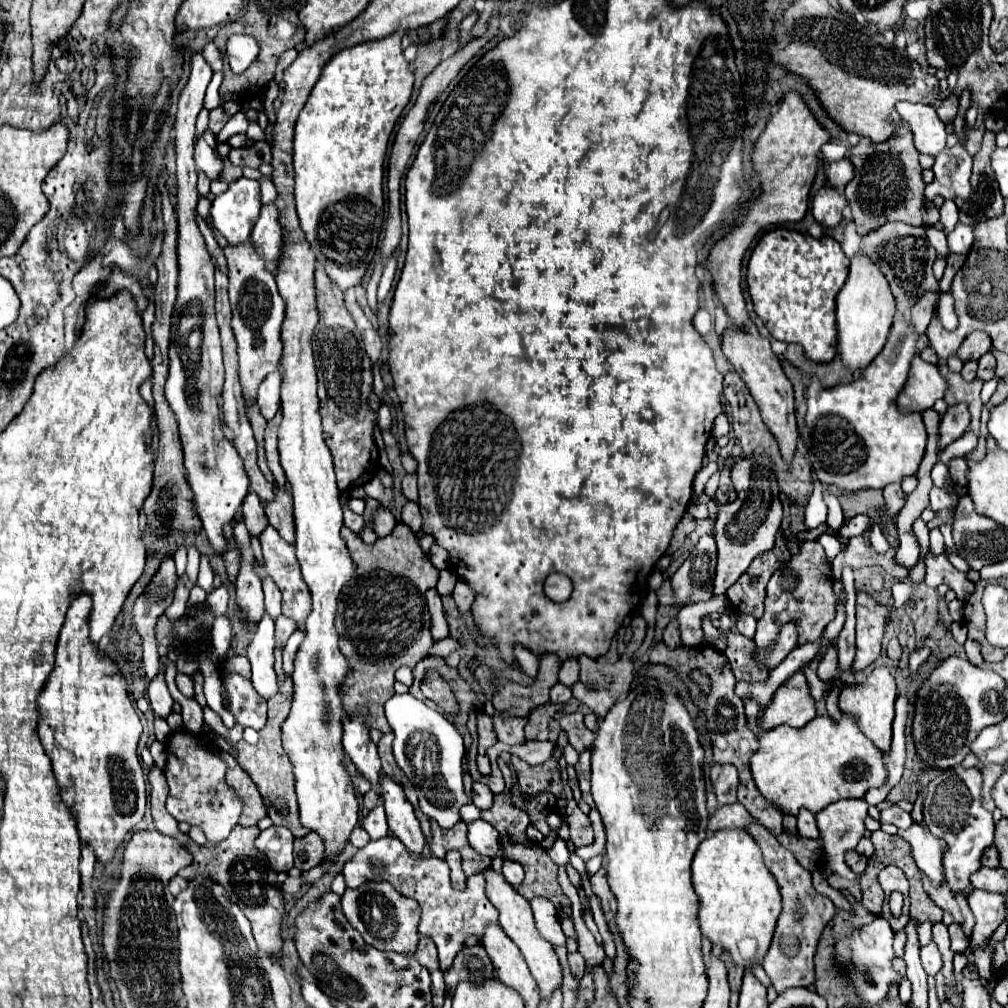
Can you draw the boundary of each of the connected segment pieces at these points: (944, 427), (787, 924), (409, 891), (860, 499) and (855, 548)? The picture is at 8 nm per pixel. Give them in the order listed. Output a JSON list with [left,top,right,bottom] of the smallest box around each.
[[938,403,970,451],[746,819,836,993],[342,835,498,971],[842,489,882,523],[832,537,908,581]]

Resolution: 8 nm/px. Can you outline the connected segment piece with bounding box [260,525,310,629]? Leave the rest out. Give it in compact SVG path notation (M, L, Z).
M268 525L262 531L260 543L262 543L264 563L266 563L264 573L270 575L276 581L276 585L280 587L280 591L282 591L282 615L292 617L298 623L298 629L304 629L304 621L306 621L306 617L310 613L310 591L306 589L306 583L302 581L298 561L296 561L296 555L294 555L294 545L284 541L282 537L278 537L278 531L272 525Z

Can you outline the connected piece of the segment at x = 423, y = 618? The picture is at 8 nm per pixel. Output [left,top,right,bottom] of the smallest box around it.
[336,523,438,733]

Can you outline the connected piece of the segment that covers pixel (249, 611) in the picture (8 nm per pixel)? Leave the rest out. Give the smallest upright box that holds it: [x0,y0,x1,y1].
[234,523,264,625]

